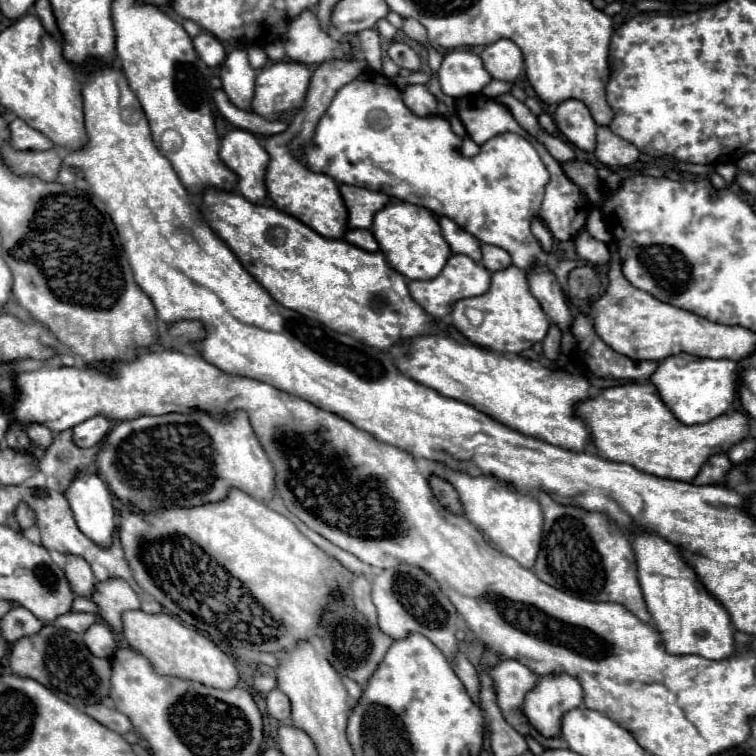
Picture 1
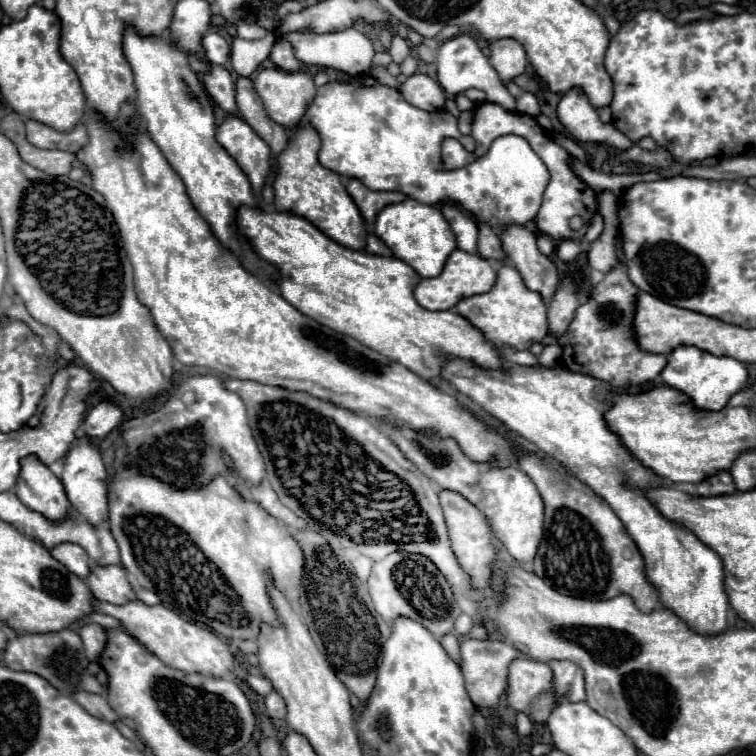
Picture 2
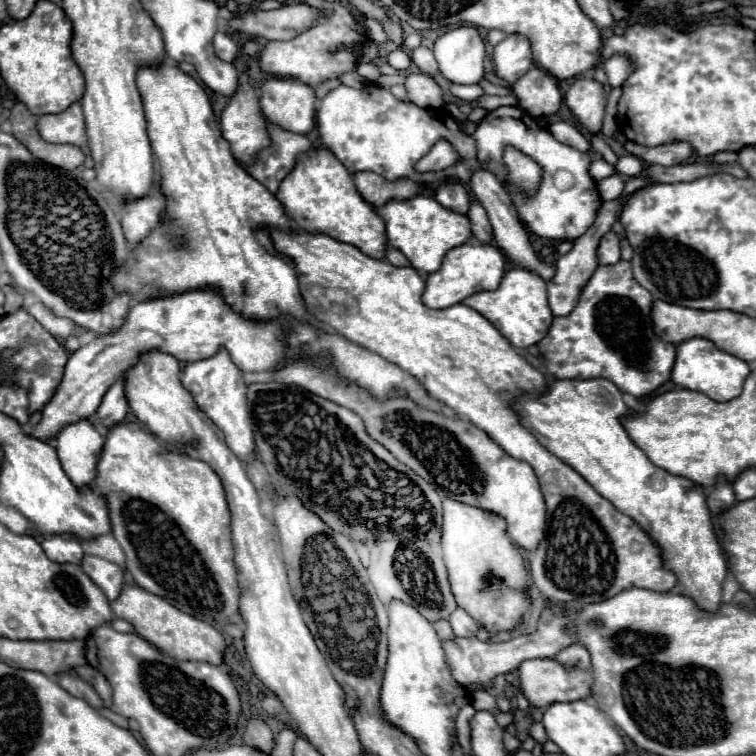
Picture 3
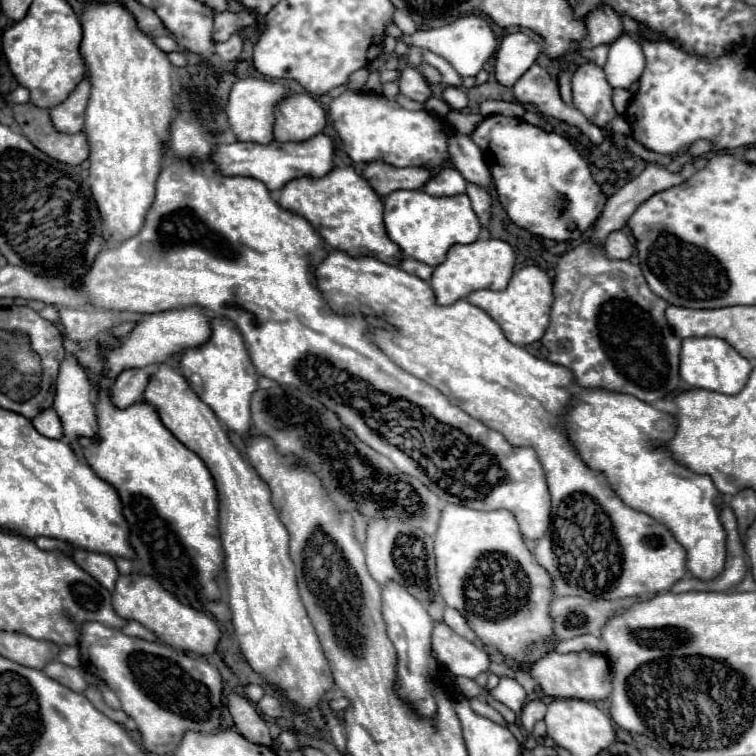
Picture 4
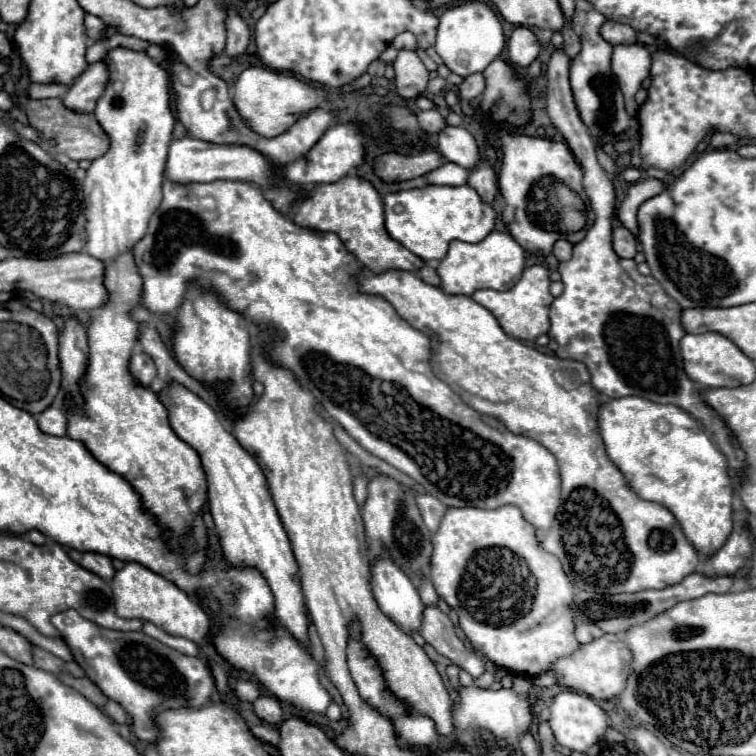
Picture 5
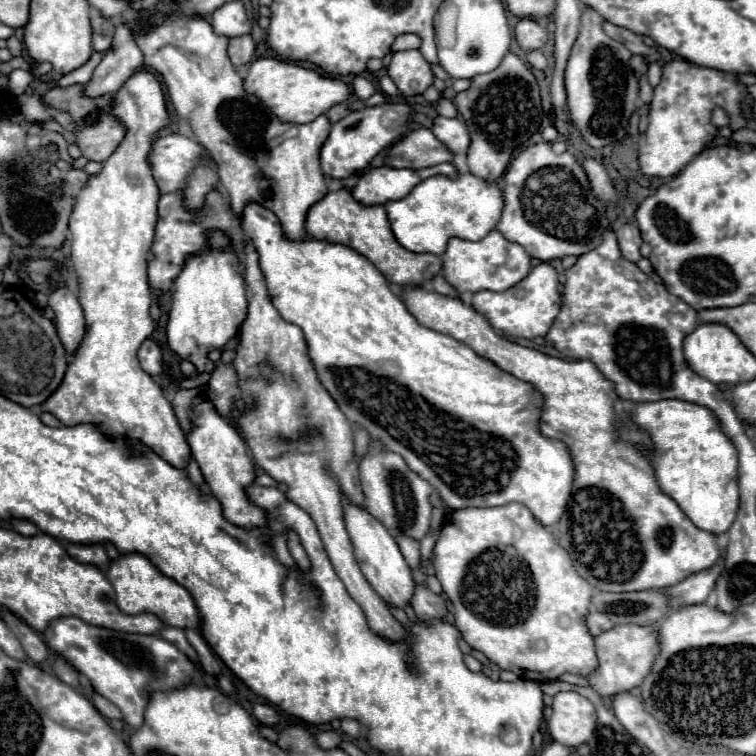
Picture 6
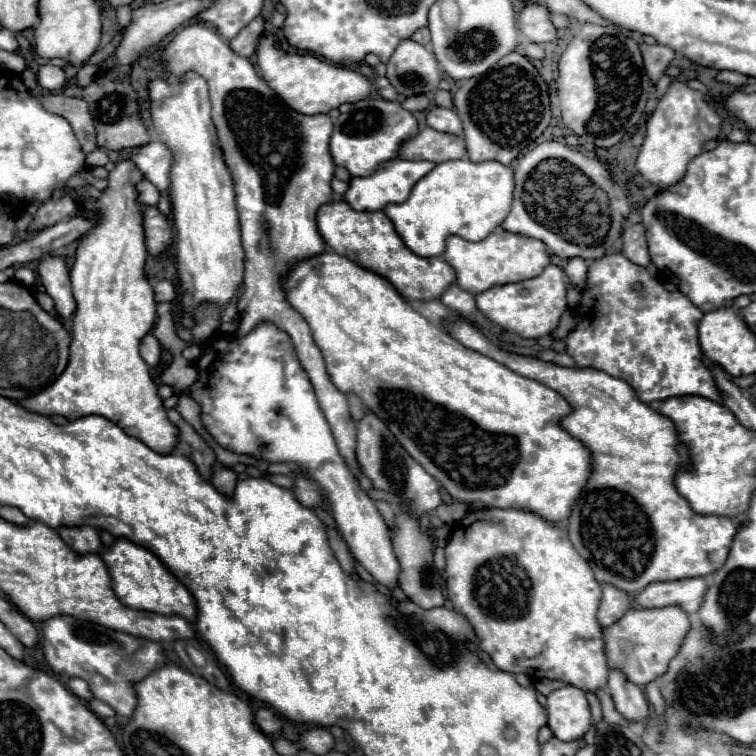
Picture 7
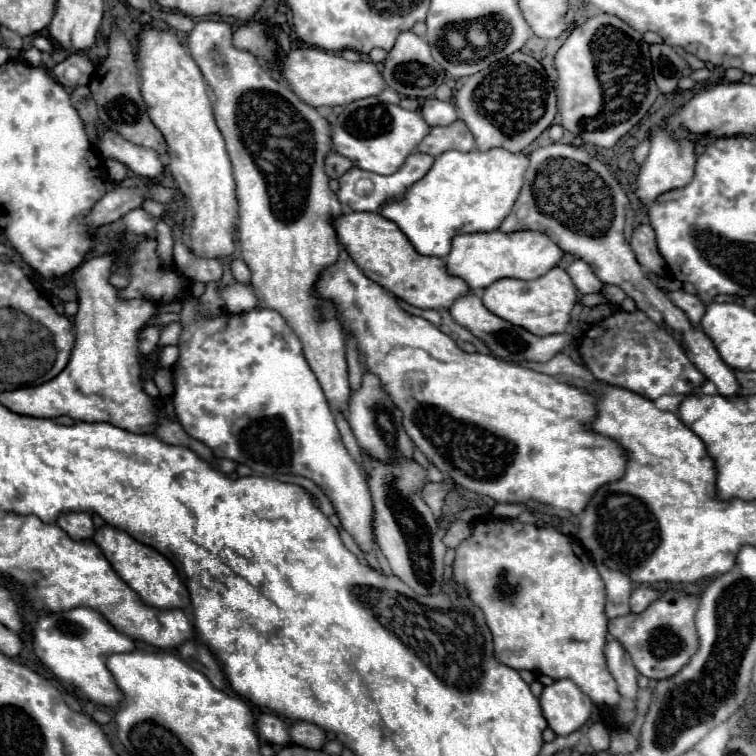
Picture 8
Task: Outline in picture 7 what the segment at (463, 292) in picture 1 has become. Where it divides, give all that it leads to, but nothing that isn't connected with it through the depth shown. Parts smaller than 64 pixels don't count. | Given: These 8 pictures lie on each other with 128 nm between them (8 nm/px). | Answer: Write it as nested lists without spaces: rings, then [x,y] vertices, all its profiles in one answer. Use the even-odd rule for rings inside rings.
[[[496,228],[480,242],[468,242],[460,236],[450,236],[446,240],[444,260],[456,270],[456,282],[470,294],[480,294],[492,286],[520,282],[528,278],[536,278],[550,264],[550,252],[542,240],[528,238],[522,234],[506,232],[504,228]]]

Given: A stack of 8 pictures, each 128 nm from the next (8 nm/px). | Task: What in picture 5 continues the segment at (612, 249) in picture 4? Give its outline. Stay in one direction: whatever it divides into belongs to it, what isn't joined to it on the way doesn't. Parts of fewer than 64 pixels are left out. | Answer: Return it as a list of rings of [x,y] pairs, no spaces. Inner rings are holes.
[[[618,226],[614,230],[614,252],[620,258],[634,258],[636,256],[636,236],[624,226]]]

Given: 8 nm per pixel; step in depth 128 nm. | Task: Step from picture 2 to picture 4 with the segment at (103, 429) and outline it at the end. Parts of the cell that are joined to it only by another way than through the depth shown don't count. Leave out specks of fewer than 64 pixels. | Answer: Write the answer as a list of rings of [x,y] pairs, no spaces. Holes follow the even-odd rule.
[[[130,368],[120,372],[112,386],[112,402],[118,408],[126,408],[136,400],[142,400],[146,384],[148,384],[148,374],[142,368]]]

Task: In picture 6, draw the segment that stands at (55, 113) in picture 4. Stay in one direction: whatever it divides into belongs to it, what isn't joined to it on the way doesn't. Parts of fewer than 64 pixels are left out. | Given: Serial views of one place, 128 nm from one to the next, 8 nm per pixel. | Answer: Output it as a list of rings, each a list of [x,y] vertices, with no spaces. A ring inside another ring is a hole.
[[[118,24],[112,48],[96,66],[90,82],[86,84],[86,94],[102,96],[120,90],[142,64],[144,56],[134,38],[134,24]]]

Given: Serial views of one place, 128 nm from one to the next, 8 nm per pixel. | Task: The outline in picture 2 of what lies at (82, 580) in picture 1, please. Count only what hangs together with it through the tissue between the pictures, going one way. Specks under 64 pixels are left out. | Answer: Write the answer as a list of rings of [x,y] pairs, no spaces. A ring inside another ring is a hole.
[[[70,542],[58,544],[58,546],[54,546],[50,550],[50,554],[52,554],[52,558],[56,558],[58,562],[62,562],[70,572],[78,574],[80,578],[86,578],[86,574],[90,572],[88,554],[78,544],[70,544]]]

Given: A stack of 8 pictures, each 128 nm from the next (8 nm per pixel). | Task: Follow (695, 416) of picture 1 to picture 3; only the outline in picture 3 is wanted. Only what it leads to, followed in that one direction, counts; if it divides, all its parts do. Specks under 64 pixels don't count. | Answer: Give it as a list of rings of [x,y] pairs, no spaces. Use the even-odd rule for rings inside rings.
[[[690,338],[676,346],[676,364],[672,370],[672,382],[688,390],[704,392],[716,402],[726,402],[736,398],[742,392],[742,386],[748,374],[750,374],[750,368],[744,360],[716,348],[706,338]]]

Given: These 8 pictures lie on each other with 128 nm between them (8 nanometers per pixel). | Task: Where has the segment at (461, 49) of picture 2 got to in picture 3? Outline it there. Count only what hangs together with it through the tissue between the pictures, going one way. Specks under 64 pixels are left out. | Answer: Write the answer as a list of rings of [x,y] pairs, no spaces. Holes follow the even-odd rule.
[[[458,26],[434,40],[432,52],[446,80],[476,84],[484,78],[486,42],[474,26]]]

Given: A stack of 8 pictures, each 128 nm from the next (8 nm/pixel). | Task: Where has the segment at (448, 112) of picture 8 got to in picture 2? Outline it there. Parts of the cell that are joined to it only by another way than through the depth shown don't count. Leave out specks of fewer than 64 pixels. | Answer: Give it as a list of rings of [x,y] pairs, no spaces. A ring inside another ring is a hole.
[[[508,224],[500,234],[500,242],[506,258],[510,258],[526,286],[540,292],[548,302],[558,288],[560,278],[556,266],[536,248],[536,234],[526,226]]]

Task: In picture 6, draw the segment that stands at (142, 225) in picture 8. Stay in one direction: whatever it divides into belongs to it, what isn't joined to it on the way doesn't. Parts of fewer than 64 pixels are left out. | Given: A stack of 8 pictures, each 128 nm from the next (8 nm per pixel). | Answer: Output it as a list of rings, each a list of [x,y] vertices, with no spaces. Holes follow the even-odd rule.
[[[180,190],[160,198],[154,244],[148,256],[148,280],[152,288],[166,290],[174,284],[182,258],[206,246],[208,228],[226,230],[232,236],[236,250],[242,248],[246,240],[254,242],[274,306],[282,318],[304,330],[318,378],[338,402],[340,410],[350,422],[362,424],[370,438],[378,438],[388,450],[402,454],[410,470],[422,474],[422,478],[438,490],[448,508],[458,510],[468,506],[504,506],[518,502],[528,506],[534,518],[544,526],[552,526],[562,518],[572,496],[572,482],[576,476],[574,462],[564,442],[540,432],[544,398],[534,390],[534,386],[500,370],[492,360],[478,356],[470,346],[452,336],[418,324],[404,302],[392,292],[380,270],[356,250],[314,238],[302,242],[288,240],[282,234],[274,212],[258,204],[248,204],[242,220],[238,220],[230,212],[224,196],[216,190],[206,196],[206,208],[198,214],[186,210]]]

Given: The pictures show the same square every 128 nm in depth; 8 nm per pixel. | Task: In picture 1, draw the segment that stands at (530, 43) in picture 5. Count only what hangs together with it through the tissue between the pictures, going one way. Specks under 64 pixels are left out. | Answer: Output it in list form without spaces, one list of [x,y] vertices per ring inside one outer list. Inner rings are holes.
[[[498,40],[484,48],[480,54],[484,66],[490,70],[492,78],[514,82],[524,68],[524,58],[520,48],[512,40]]]

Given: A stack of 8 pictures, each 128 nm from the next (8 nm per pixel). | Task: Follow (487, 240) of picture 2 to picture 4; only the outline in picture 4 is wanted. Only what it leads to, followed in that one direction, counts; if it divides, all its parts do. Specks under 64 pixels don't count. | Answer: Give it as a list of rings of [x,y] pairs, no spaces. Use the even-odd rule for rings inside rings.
[[[468,184],[466,194],[470,196],[474,212],[478,214],[482,226],[488,226],[488,222],[490,222],[490,200],[492,200],[490,192],[478,184]]]

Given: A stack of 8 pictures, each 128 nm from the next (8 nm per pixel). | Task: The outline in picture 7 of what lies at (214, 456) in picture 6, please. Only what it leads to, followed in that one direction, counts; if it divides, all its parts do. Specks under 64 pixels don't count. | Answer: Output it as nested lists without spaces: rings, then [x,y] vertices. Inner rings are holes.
[[[218,464],[216,470],[214,470],[214,476],[212,476],[212,484],[214,484],[218,490],[222,490],[224,494],[232,494],[232,490],[234,490],[234,486],[236,486],[236,474],[234,474],[234,470],[222,468],[222,466]]]

